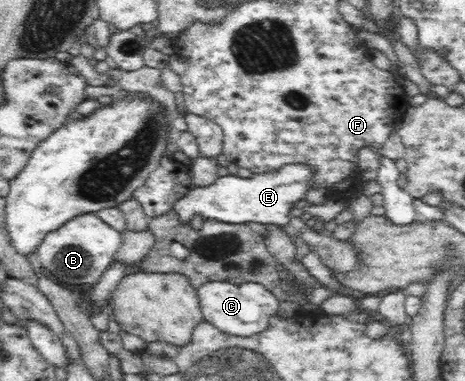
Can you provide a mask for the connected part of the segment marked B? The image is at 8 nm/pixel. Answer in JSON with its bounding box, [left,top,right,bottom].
[36,213,122,284]

